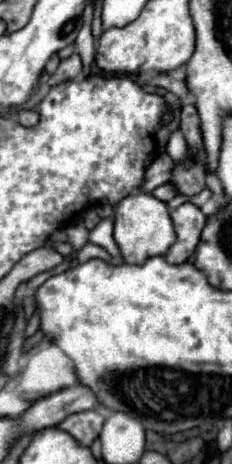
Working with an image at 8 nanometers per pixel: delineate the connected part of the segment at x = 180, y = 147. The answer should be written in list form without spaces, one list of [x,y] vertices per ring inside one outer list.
[[[176,130],[176,132],[170,134],[166,152],[168,152],[168,156],[170,156],[174,162],[178,162],[178,164],[184,164],[184,162],[188,160],[188,146],[186,146],[186,140],[184,140],[184,136],[182,136],[180,130]]]

